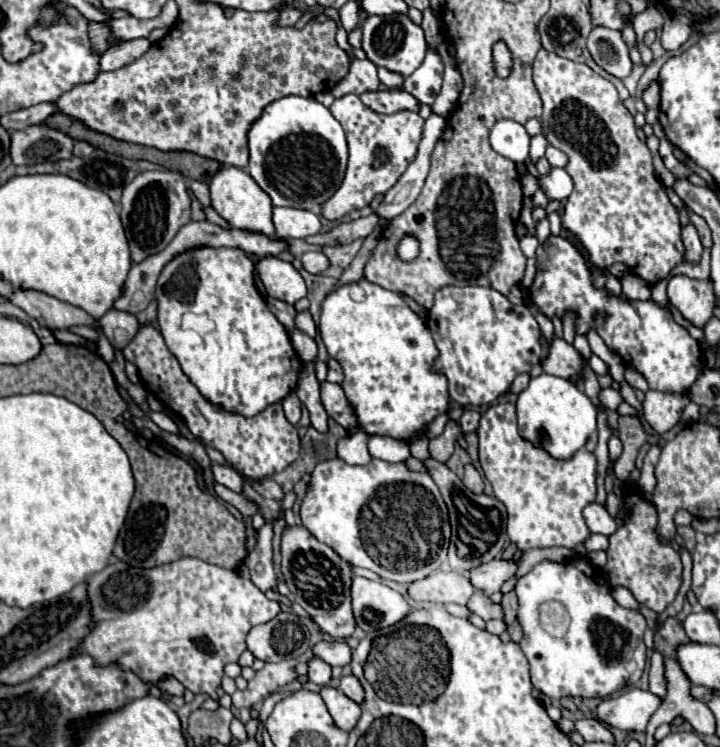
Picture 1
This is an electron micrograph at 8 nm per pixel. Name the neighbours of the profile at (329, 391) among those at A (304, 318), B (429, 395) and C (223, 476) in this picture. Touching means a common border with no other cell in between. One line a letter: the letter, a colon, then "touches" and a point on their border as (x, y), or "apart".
A: apart
B: touches (351, 405)
C: apart

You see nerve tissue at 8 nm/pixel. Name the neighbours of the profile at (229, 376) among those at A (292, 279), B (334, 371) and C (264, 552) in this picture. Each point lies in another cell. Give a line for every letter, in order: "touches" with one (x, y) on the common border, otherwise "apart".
A: touches (255, 272)
B: apart
C: apart

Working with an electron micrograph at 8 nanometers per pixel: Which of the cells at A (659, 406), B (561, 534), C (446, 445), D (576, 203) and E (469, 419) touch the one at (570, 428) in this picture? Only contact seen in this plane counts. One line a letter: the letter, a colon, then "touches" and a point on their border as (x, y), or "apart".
A: apart
B: touches (540, 445)
C: apart
D: apart
E: apart

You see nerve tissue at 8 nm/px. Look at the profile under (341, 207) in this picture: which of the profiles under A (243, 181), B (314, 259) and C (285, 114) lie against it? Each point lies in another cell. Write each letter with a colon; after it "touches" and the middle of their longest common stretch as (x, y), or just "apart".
A: apart
B: apart
C: touches (348, 154)

